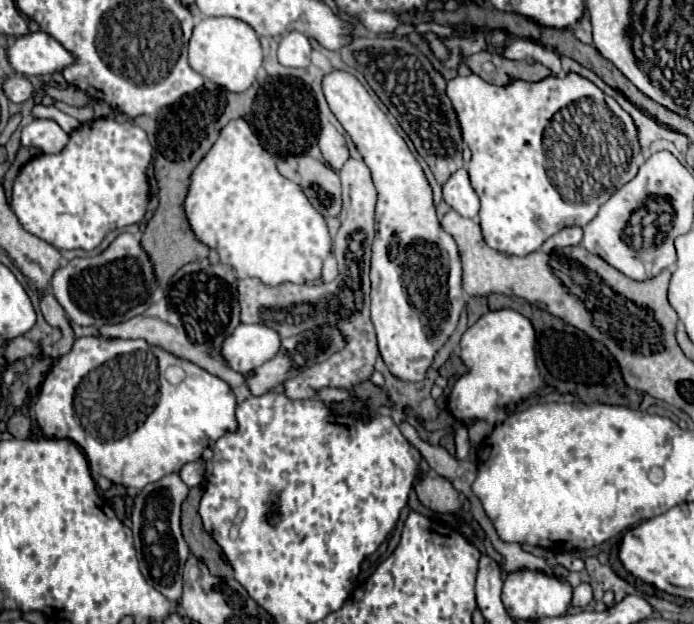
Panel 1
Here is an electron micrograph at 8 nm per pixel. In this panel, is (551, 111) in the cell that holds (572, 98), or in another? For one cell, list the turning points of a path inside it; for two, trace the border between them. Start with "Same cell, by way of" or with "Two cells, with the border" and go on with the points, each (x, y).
Same cell, by way of (562, 101), (552, 109)

